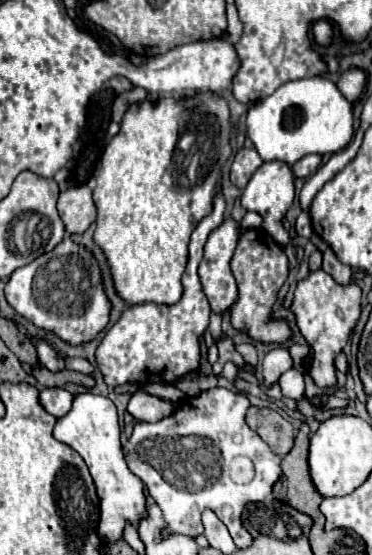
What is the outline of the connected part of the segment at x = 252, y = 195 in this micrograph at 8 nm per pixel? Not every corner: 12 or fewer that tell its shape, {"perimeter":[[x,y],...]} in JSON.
{"perimeter":[[263,162],[241,194],[245,210],[281,248],[281,218],[293,202],[293,170]]}

